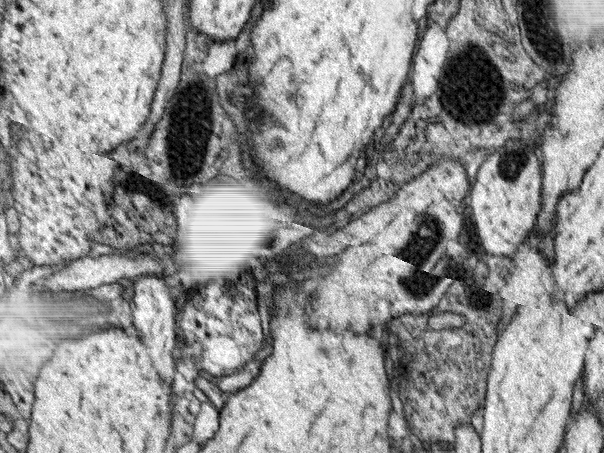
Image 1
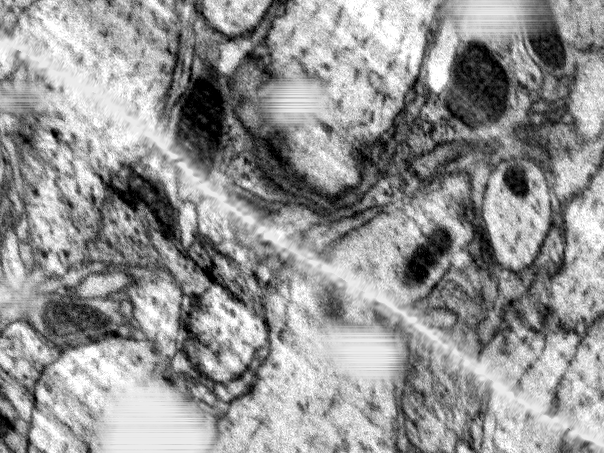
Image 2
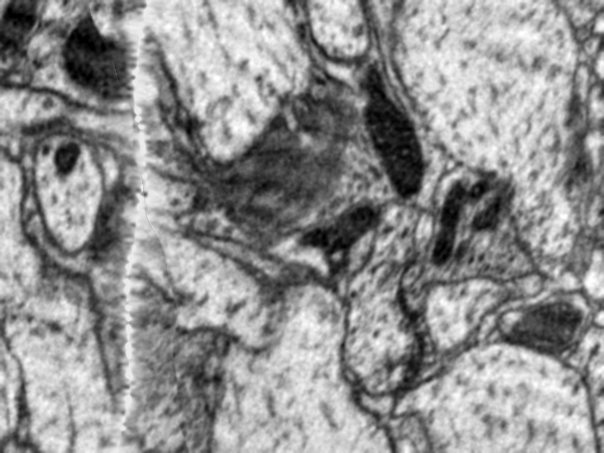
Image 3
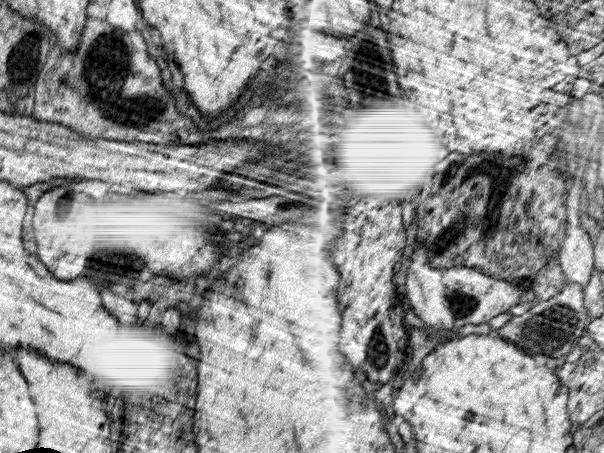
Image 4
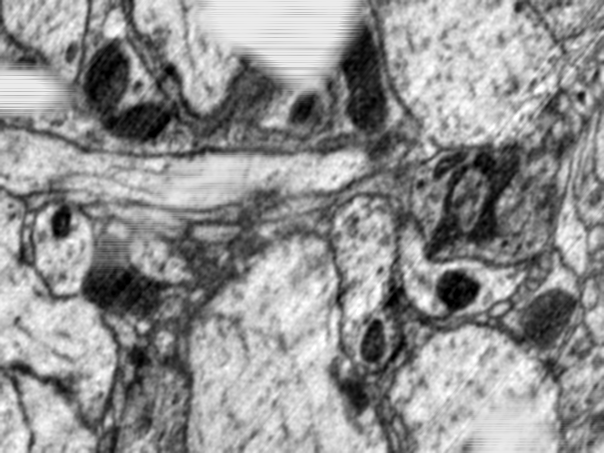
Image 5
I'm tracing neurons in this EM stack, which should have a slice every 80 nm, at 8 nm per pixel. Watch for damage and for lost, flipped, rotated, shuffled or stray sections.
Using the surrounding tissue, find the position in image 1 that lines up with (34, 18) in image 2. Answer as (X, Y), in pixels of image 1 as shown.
(28, 11)

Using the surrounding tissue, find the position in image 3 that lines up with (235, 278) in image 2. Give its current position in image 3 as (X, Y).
(378, 299)

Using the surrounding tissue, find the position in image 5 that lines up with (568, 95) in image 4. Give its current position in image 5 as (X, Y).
(563, 84)

